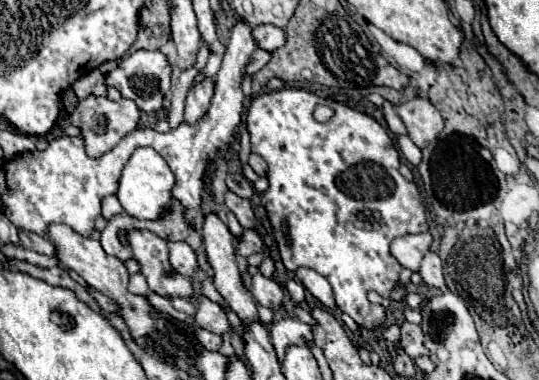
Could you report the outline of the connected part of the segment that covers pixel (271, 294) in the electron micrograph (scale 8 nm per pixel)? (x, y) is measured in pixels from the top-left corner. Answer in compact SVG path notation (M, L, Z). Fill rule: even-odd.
M261 272L253 274L251 294L253 294L257 304L267 306L271 310L277 310L281 300L283 300L283 288L273 278L265 278Z

